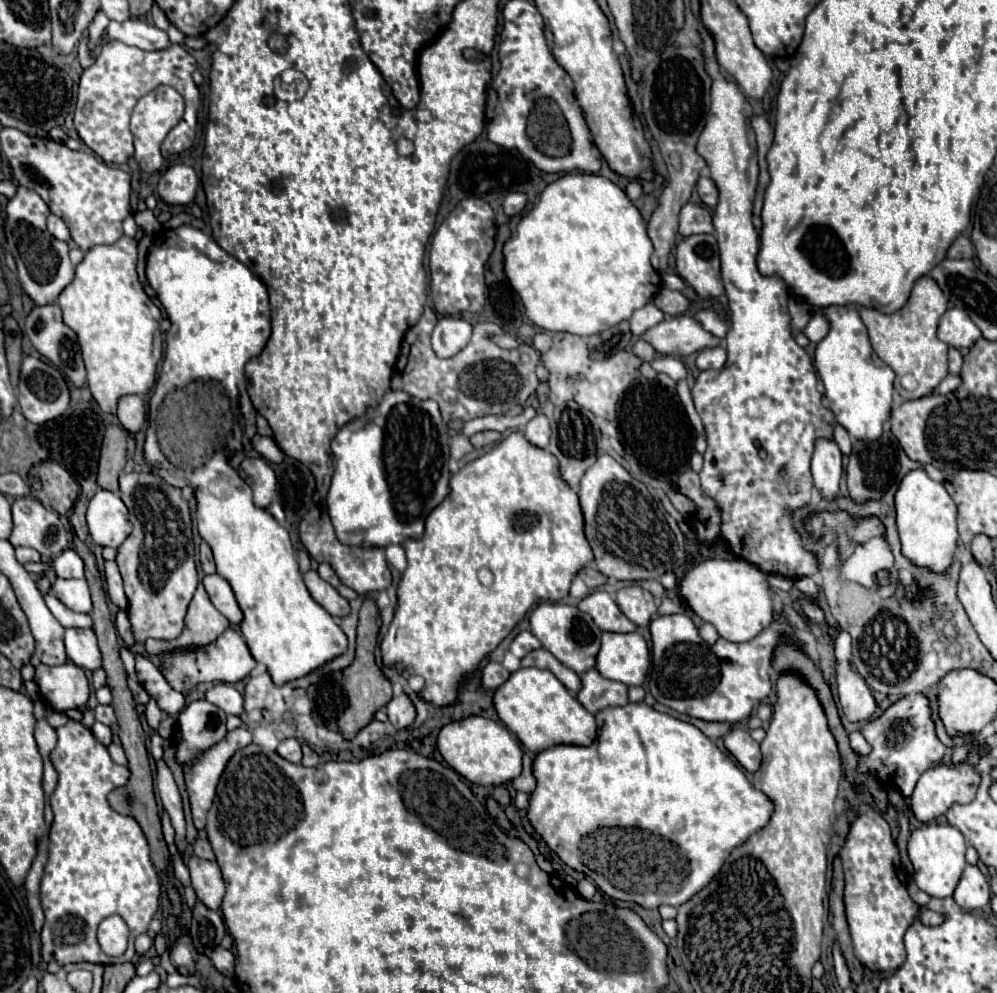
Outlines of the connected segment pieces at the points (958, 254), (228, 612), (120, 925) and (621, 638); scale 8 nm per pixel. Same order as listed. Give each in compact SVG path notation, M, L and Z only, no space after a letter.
M959 235L959 237L953 241L953 245L949 247L947 257L949 257L949 259L971 259L971 257L973 257L973 245L971 245L971 241L969 241L967 237Z
M205 575L205 577L203 577L203 585L205 585L205 591L207 591L211 603L213 603L219 611L221 611L233 625L241 623L243 613L241 613L241 609L239 609L239 605L237 605L237 599L235 599L235 595L233 595L231 585L229 585L223 577L219 577L219 575Z
M113 915L113 917L101 921L99 945L103 949L107 949L109 955L123 955L127 949L127 937L129 937L129 927L121 917Z
M603 633L601 651L597 655L597 669L613 681L629 685L643 685L651 665L649 645L637 633Z

